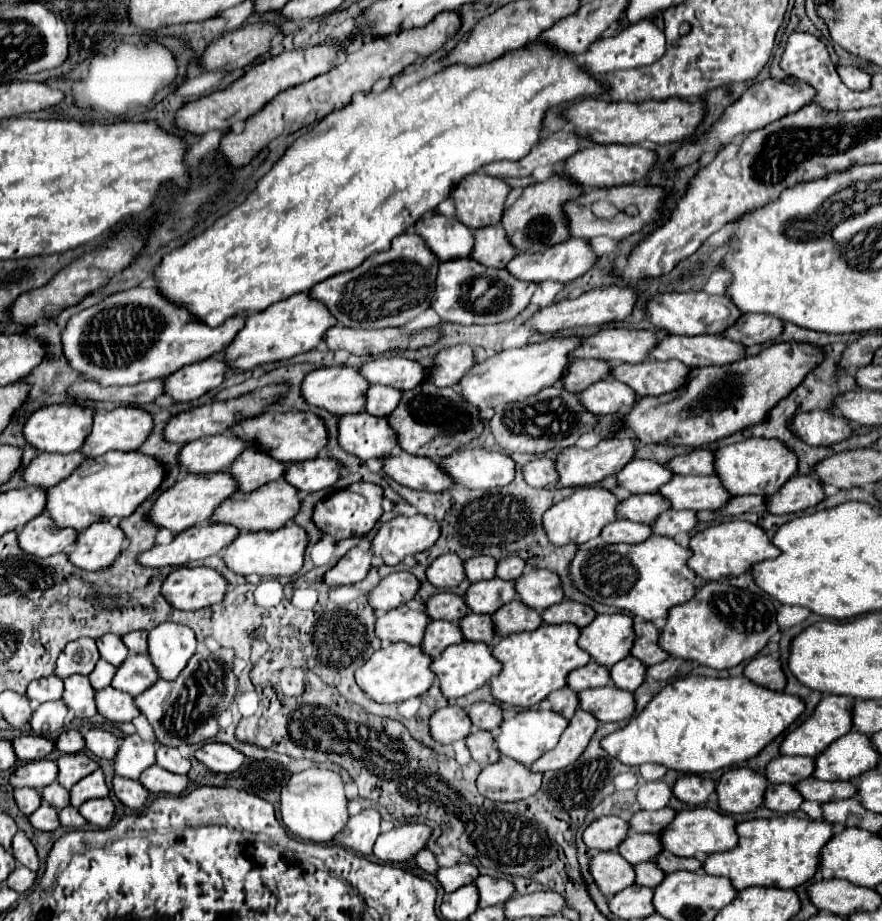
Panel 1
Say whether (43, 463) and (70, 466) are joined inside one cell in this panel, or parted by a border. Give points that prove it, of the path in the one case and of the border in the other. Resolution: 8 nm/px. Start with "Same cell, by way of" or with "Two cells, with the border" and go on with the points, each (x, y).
Same cell, by way of (53, 463), (64, 473)

